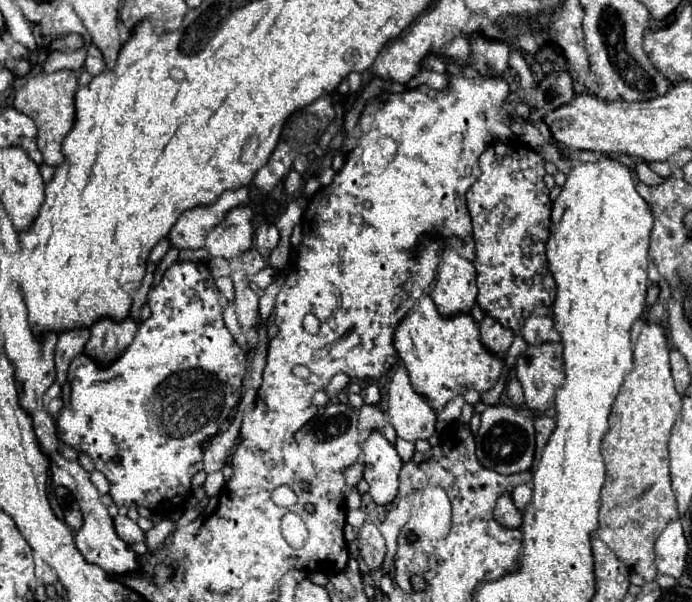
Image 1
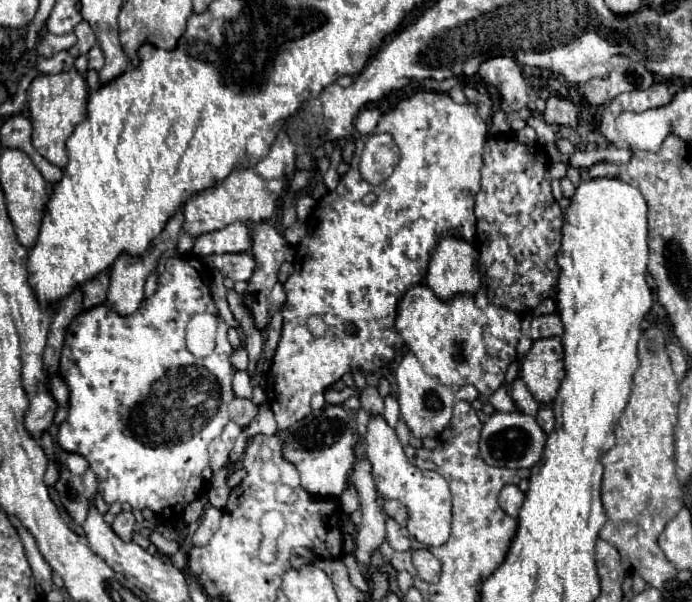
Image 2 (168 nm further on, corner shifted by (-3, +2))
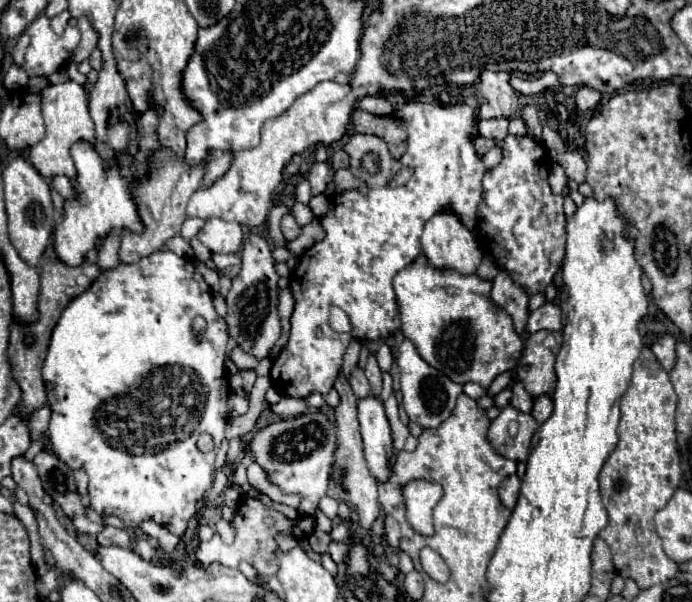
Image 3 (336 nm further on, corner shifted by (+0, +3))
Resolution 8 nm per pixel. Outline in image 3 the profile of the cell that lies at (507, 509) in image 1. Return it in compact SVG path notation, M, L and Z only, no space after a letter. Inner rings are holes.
M514 474L514 476L508 476L508 478L500 484L498 494L500 494L502 504L504 504L508 510L512 510L512 508L516 506L518 492L520 492L520 480L518 480L518 476L516 476L516 474Z

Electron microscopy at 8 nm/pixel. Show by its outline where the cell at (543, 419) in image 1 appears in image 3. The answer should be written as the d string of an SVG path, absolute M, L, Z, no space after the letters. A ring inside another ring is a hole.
M538 396L534 400L534 408L532 408L532 416L538 424L544 424L552 414L552 400L550 396Z

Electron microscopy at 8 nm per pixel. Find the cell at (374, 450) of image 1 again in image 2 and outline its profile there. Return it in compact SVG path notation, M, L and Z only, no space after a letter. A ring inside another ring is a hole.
M371 415L369 419L365 433L365 453L373 465L373 479L379 495L383 499L397 499L403 507L409 509L409 519L407 519L409 533L423 545L429 547L443 545L451 533L451 501L449 499L445 501L445 497L451 497L447 481L435 471L423 471L411 465L407 455L403 453L395 429L389 427L381 415ZM433 497L441 499L433 501Z

